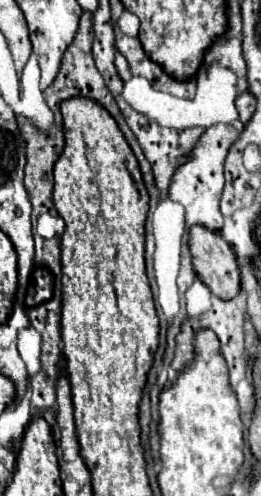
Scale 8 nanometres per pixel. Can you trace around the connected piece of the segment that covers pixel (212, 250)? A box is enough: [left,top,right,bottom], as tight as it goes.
[189,225,239,299]

